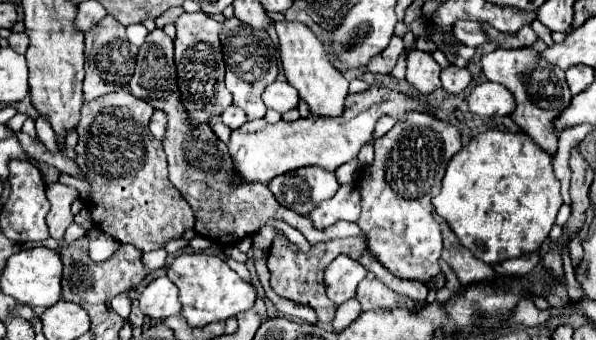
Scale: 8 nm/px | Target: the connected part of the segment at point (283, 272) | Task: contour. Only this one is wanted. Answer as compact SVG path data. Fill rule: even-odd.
M278 235L268 255L268 269L272 273L270 285L280 297L312 307L322 323L330 323L334 319L336 307L334 303L330 303L330 299L326 299L326 289L322 287L322 271L332 263L332 259L336 259L342 253L348 257L360 257L364 247L366 247L364 237L346 237L346 239L332 239L326 243L318 243L308 253L300 253L300 251L294 253L294 249L286 245L286 237Z

